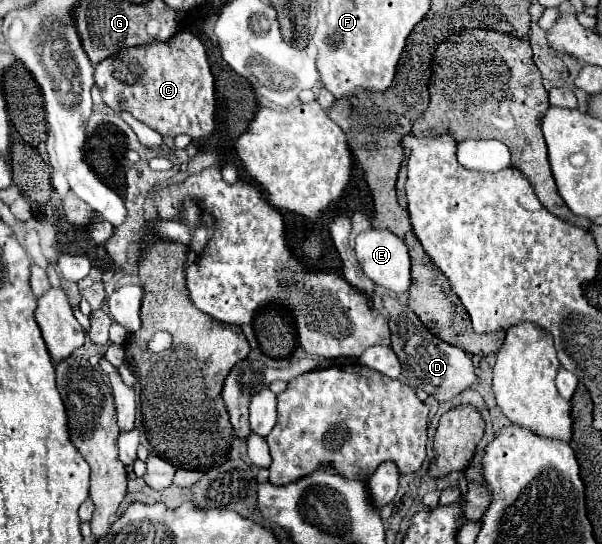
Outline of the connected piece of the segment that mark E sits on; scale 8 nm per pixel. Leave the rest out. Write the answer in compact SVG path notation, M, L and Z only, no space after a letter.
M369 229L365 233L359 233L359 237L355 241L355 253L357 253L357 261L359 261L361 269L375 285L385 287L393 293L405 293L409 289L411 257L409 257L407 245L397 235L393 235L391 231L381 231L381 229Z

